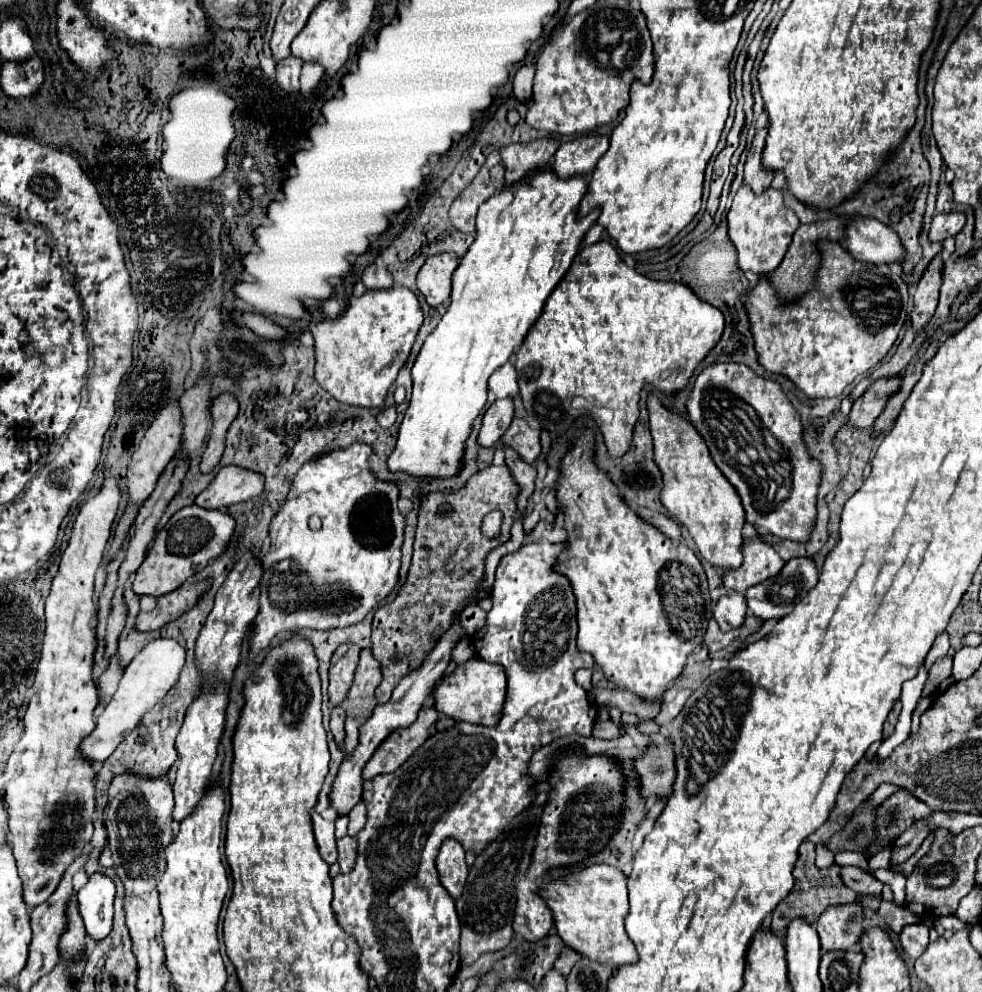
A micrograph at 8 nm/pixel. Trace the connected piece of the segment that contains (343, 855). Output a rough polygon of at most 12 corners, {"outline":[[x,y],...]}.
{"outline":[[338,840],[340,874],[348,874],[356,862],[356,840]]}

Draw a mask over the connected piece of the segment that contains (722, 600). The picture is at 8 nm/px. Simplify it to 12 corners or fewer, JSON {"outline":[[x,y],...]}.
{"outline":[[742,592],[724,594],[714,606],[720,630],[744,624]]}

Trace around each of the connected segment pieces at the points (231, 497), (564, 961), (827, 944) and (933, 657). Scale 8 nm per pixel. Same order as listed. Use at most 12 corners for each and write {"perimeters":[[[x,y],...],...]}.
{"perimeters":[[[226,466],[194,504],[222,510],[264,490],[264,476]],[[566,946],[558,954],[554,968],[566,976],[580,954]],[[858,902],[826,908],[822,952],[852,950],[866,920]],[[942,632],[935,639],[924,665],[944,657],[950,649],[949,635]]]}

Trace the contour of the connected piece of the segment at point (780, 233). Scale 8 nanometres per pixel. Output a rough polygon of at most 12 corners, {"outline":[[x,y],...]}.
{"outline":[[742,184],[728,236],[744,272],[774,272],[800,220]]}

